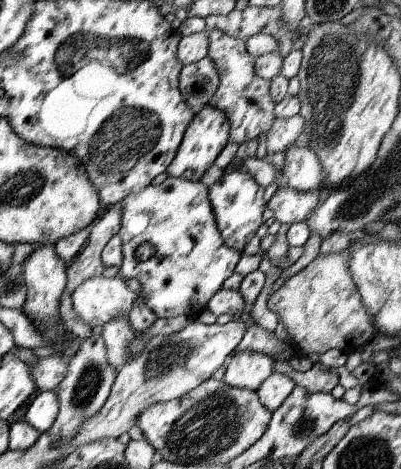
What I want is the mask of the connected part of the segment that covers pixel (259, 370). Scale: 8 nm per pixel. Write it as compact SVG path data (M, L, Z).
M234 351L226 367L223 380L230 387L257 391L274 373L275 359L258 351Z

